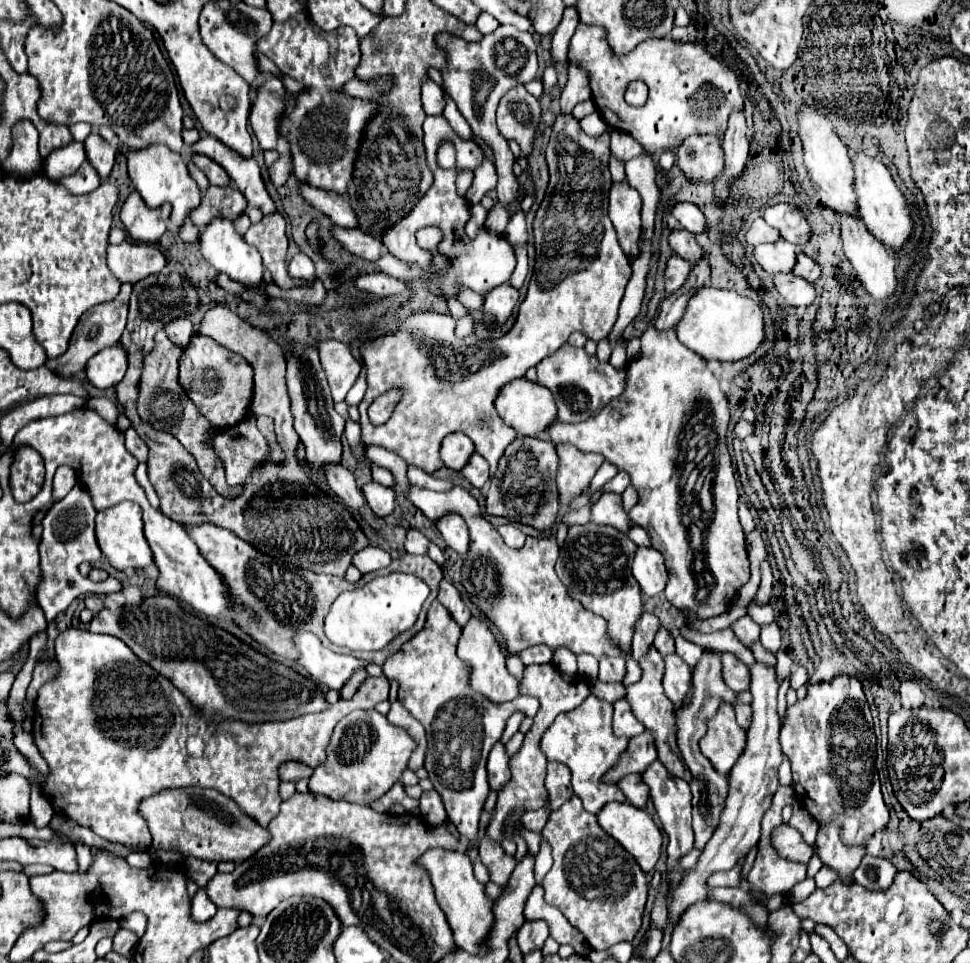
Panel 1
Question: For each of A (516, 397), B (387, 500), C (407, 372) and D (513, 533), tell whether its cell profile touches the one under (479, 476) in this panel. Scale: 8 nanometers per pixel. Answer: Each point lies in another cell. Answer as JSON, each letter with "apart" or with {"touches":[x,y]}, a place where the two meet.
{"A":"apart","B":"apart","C":{"touches":[481,456]},"D":"apart"}

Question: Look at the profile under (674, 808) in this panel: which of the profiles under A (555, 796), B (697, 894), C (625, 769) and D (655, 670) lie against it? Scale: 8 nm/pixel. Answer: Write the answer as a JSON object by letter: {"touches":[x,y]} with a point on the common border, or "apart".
{"A":"apart","B":{"touches":[677,885]},"C":{"touches":[648,764]},"D":{"touches":[670,772]}}

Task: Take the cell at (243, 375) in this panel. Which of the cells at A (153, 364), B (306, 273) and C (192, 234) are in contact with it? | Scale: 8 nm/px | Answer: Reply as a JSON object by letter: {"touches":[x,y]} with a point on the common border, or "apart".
{"A":{"touches":[187,395]},"B":"apart","C":"apart"}

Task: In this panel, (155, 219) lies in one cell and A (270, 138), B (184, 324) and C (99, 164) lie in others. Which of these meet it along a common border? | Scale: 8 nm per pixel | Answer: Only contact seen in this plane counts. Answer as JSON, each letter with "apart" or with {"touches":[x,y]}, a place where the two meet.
{"A":"apart","B":"apart","C":"apart"}

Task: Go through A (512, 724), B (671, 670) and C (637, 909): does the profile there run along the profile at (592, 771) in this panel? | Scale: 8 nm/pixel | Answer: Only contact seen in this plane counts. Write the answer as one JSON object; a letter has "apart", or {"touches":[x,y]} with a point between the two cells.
{"A":"apart","B":"apart","C":{"touches":[583,805]}}

